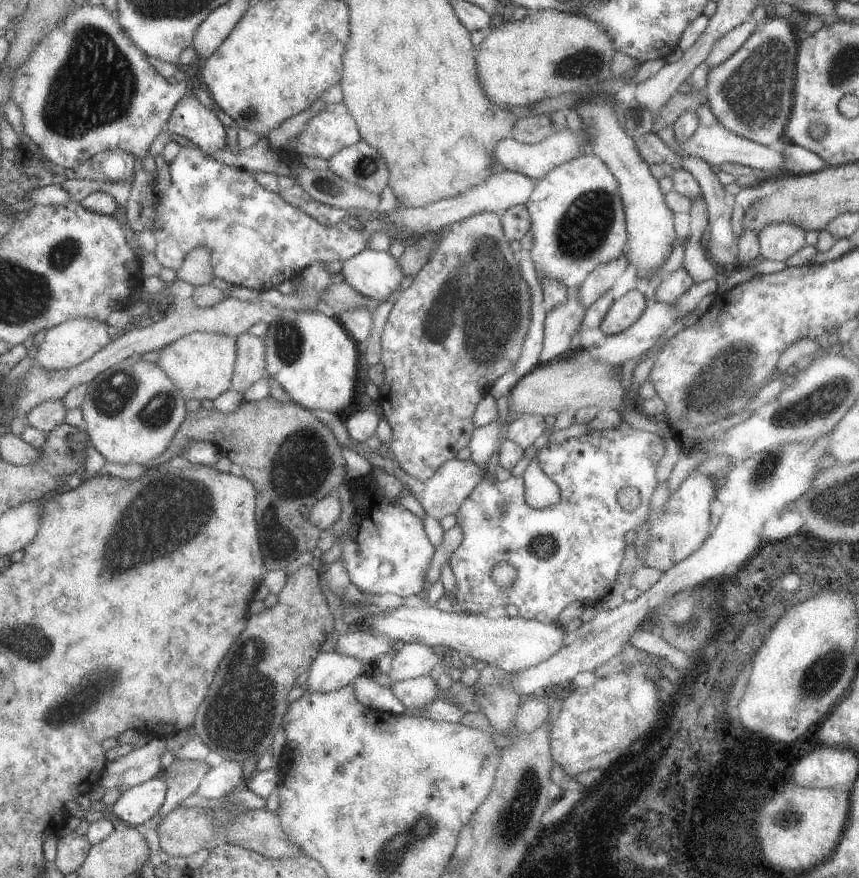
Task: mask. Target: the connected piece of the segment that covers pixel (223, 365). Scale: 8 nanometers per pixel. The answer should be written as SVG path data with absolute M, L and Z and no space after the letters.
M190 332L159 348L155 366L171 380L184 400L213 400L230 388L230 378L235 360L233 337L221 334Z

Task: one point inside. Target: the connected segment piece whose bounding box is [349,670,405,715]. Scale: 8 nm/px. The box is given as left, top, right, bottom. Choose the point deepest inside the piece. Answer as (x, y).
(370, 694)

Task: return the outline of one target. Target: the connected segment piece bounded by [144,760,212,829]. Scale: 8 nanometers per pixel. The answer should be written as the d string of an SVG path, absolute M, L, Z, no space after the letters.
M173 760L163 769L163 782L165 782L163 804L159 812L148 819L144 826L154 829L167 812L179 806L185 797L193 795L211 767L211 764L203 760Z

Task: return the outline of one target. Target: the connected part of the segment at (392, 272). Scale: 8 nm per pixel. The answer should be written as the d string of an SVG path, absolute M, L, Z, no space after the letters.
M366 247L346 258L339 272L357 294L383 302L398 295L396 288L403 279L396 259L385 251Z

